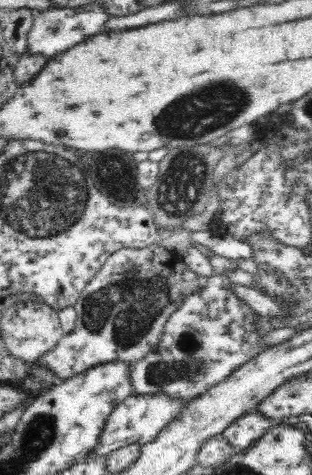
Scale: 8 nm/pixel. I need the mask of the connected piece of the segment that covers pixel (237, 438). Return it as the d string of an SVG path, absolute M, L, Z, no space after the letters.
M254 410L237 418L221 434L238 452L243 452L262 438L272 426L274 426L272 420L260 411Z

